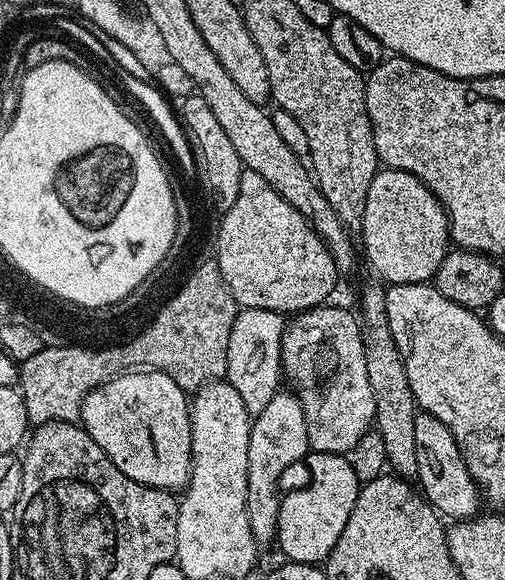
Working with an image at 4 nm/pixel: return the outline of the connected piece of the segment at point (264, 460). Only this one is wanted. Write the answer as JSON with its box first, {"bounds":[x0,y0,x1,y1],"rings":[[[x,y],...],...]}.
{"bounds":[245,389,310,545],"rings":[[[286,389],[279,390],[260,415],[253,418],[249,435],[248,490],[245,492],[245,507],[254,540],[260,545],[268,542],[271,544],[277,536],[279,503],[282,498],[279,479],[282,472],[288,465],[303,460],[309,451],[310,440],[303,405],[297,394]]]}

